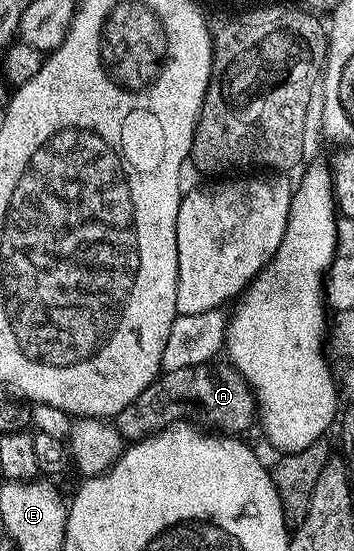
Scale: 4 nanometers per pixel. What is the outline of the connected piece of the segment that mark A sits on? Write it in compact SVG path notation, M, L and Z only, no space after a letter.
M214 361L206 364L196 364L190 367L178 368L177 371L161 372L155 381L152 381L150 387L146 387L142 394L130 403L129 407L124 407L119 415L114 419L116 429L127 442L138 441L144 437L151 437L153 433L165 429L168 425L181 422L186 412L192 411L202 415L206 420L212 423L211 428L217 432L226 435L242 435L251 425L255 424L258 410L256 408L256 399L252 394L247 381L231 364L224 365Z

